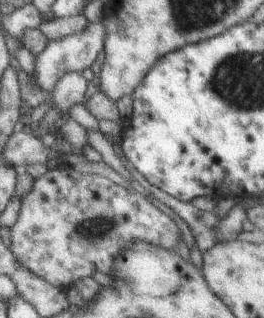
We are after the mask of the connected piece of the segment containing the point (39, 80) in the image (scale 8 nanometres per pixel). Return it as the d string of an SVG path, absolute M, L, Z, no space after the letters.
M90 23L80 33L68 35L60 41L49 40L45 49L36 56L34 63L33 88L53 92L57 81L68 72L80 72L90 68L103 50L105 24Z

